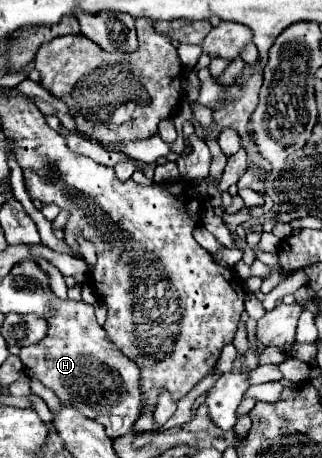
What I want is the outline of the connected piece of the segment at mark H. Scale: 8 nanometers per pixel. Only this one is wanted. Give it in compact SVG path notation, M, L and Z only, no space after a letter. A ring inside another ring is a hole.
M56 299L56 313L48 321L48 335L44 341L22 347L20 359L26 367L32 369L32 373L50 387L60 399L72 399L82 411L82 415L96 419L106 427L106 433L110 439L116 439L132 429L136 419L140 417L142 409L146 407L146 397L140 389L140 371L132 359L128 359L124 353L118 351L118 347L106 337L106 331L96 323L94 307L84 301L62 301Z

